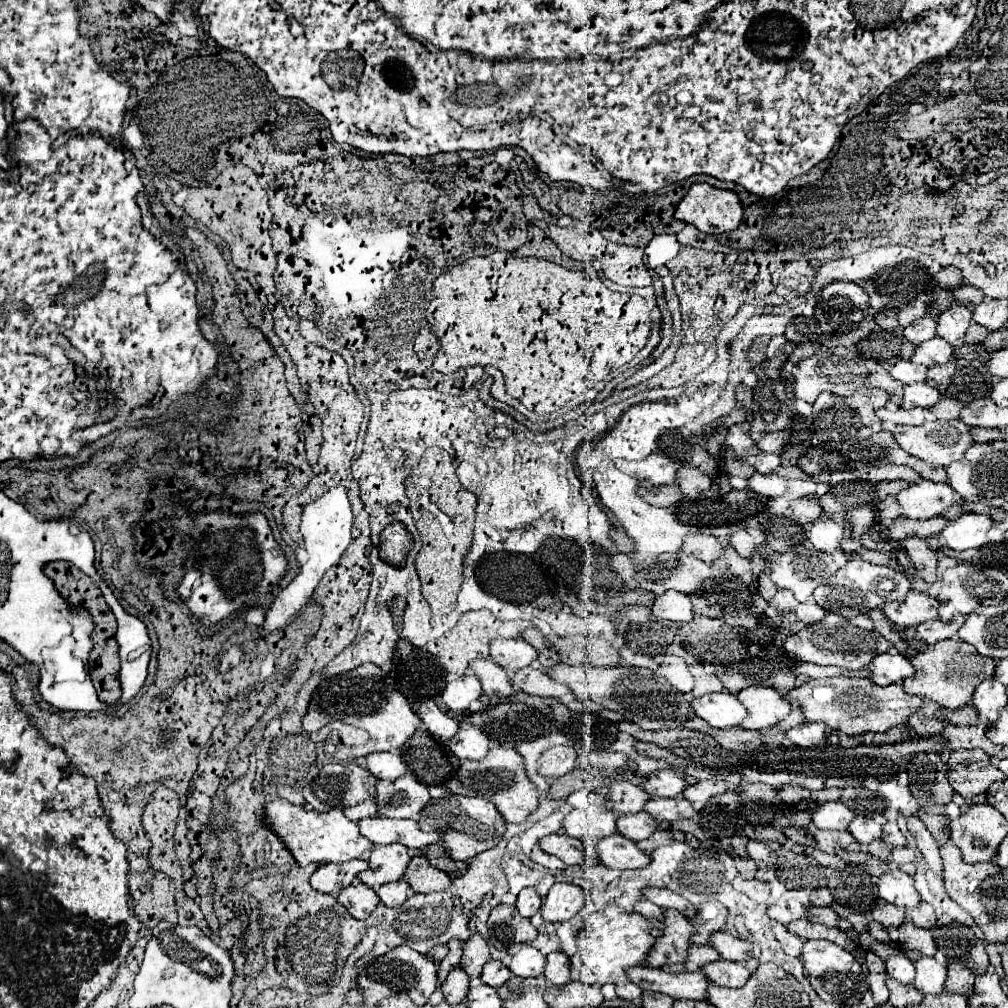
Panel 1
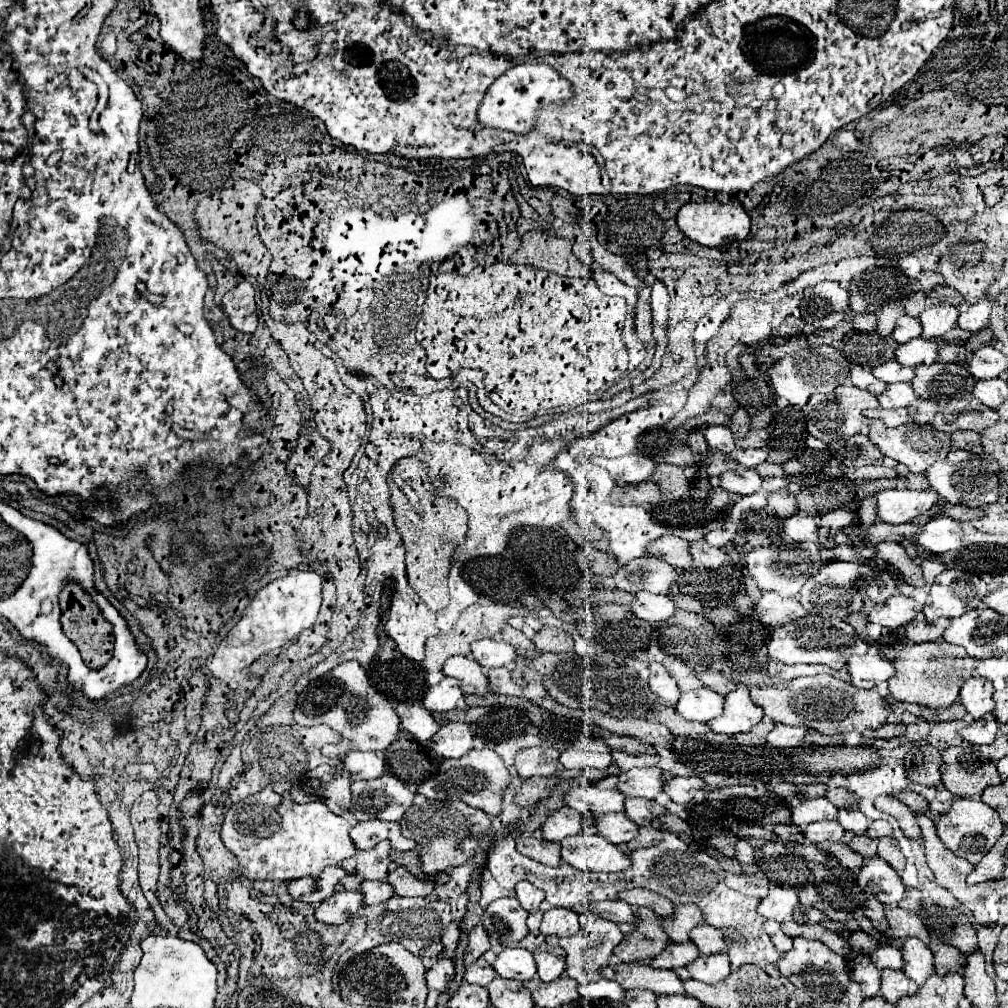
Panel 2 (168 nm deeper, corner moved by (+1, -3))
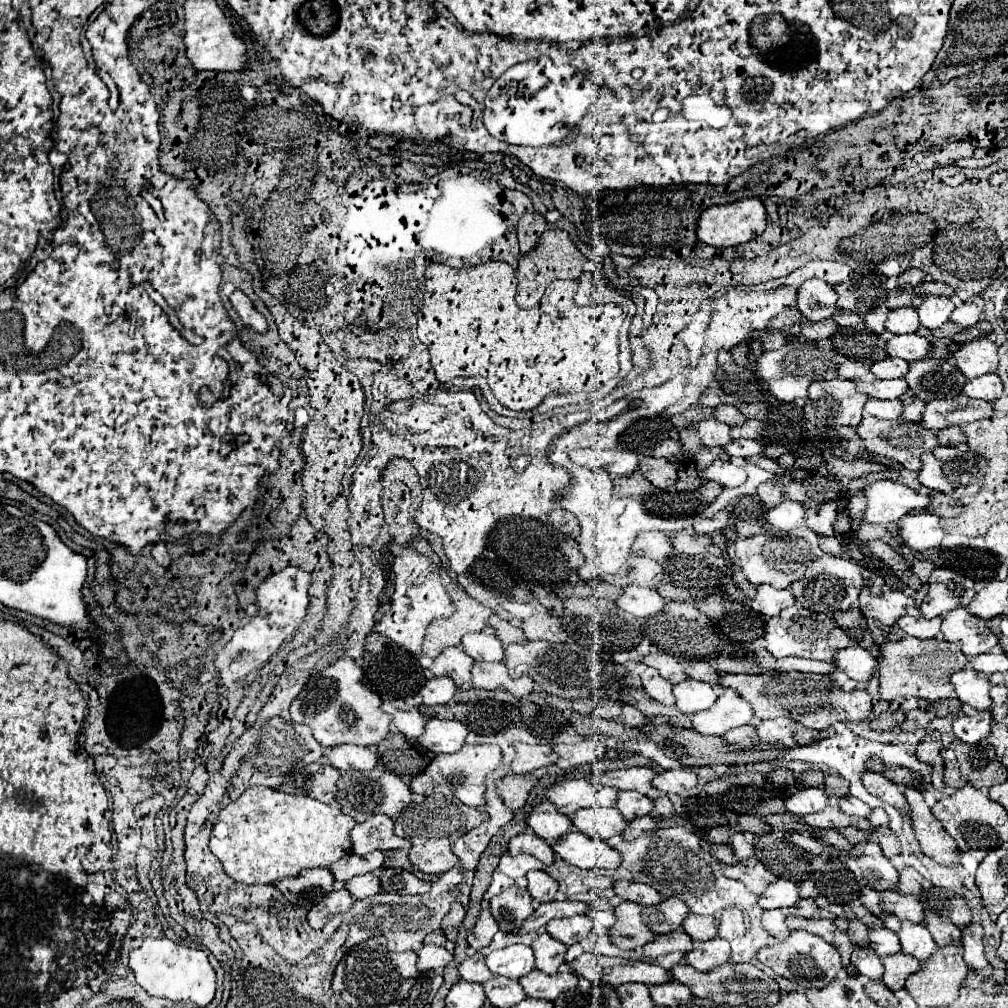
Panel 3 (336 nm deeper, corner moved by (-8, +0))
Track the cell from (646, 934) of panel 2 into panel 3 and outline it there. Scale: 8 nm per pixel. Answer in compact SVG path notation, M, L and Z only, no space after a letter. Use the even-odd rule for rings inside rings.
M624 901L614 909L618 921L610 929L610 939L616 947L624 951L640 951L650 941L656 939L656 933L642 921L640 905Z

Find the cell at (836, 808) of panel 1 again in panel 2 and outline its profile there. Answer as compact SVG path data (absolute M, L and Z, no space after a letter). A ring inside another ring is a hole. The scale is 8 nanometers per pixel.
M807 798L799 806L791 806L791 822L805 828L817 820L837 820L837 808L827 798Z

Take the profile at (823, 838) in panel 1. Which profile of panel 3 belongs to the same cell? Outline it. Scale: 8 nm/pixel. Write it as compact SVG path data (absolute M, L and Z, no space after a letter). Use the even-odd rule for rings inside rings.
M828 805L824 811L804 817L804 821L814 829L844 829L852 825L852 817L844 815L836 805Z

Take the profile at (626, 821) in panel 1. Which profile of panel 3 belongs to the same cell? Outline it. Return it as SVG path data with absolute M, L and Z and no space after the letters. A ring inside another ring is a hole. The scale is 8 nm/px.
M616 807L580 809L578 813L574 813L570 817L572 817L572 823L578 831L582 831L590 837L596 837L600 841L606 841L614 835L622 835L628 825L628 821L622 817L622 813Z

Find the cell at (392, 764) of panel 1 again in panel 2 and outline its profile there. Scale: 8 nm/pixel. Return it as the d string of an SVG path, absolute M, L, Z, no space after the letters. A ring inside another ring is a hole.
M347 752L341 760L343 768L359 780L373 780L387 770L381 752Z

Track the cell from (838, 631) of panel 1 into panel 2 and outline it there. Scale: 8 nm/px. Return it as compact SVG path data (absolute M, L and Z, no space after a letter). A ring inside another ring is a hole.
M807 614L799 620L793 620L791 624L770 628L773 628L773 634L767 644L767 654L783 664L825 664L829 668L841 670L847 666L847 658L851 654L865 654L869 650L855 630L841 618L821 618Z

